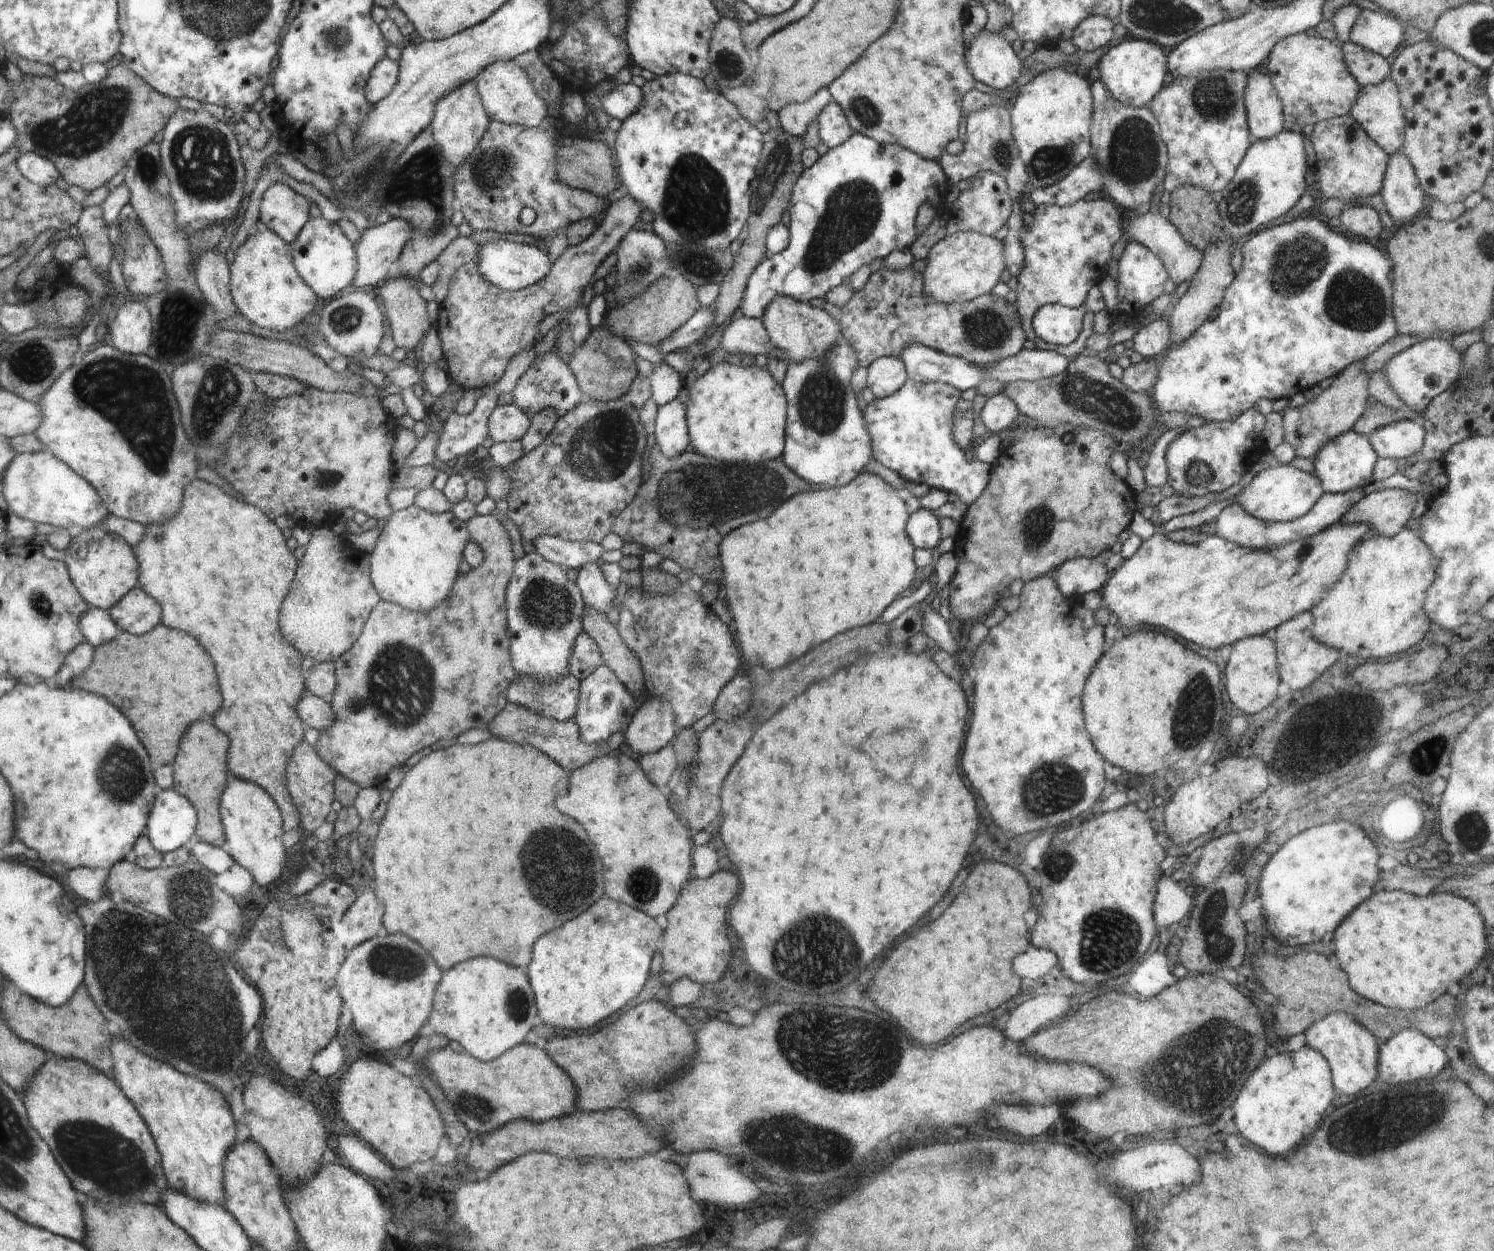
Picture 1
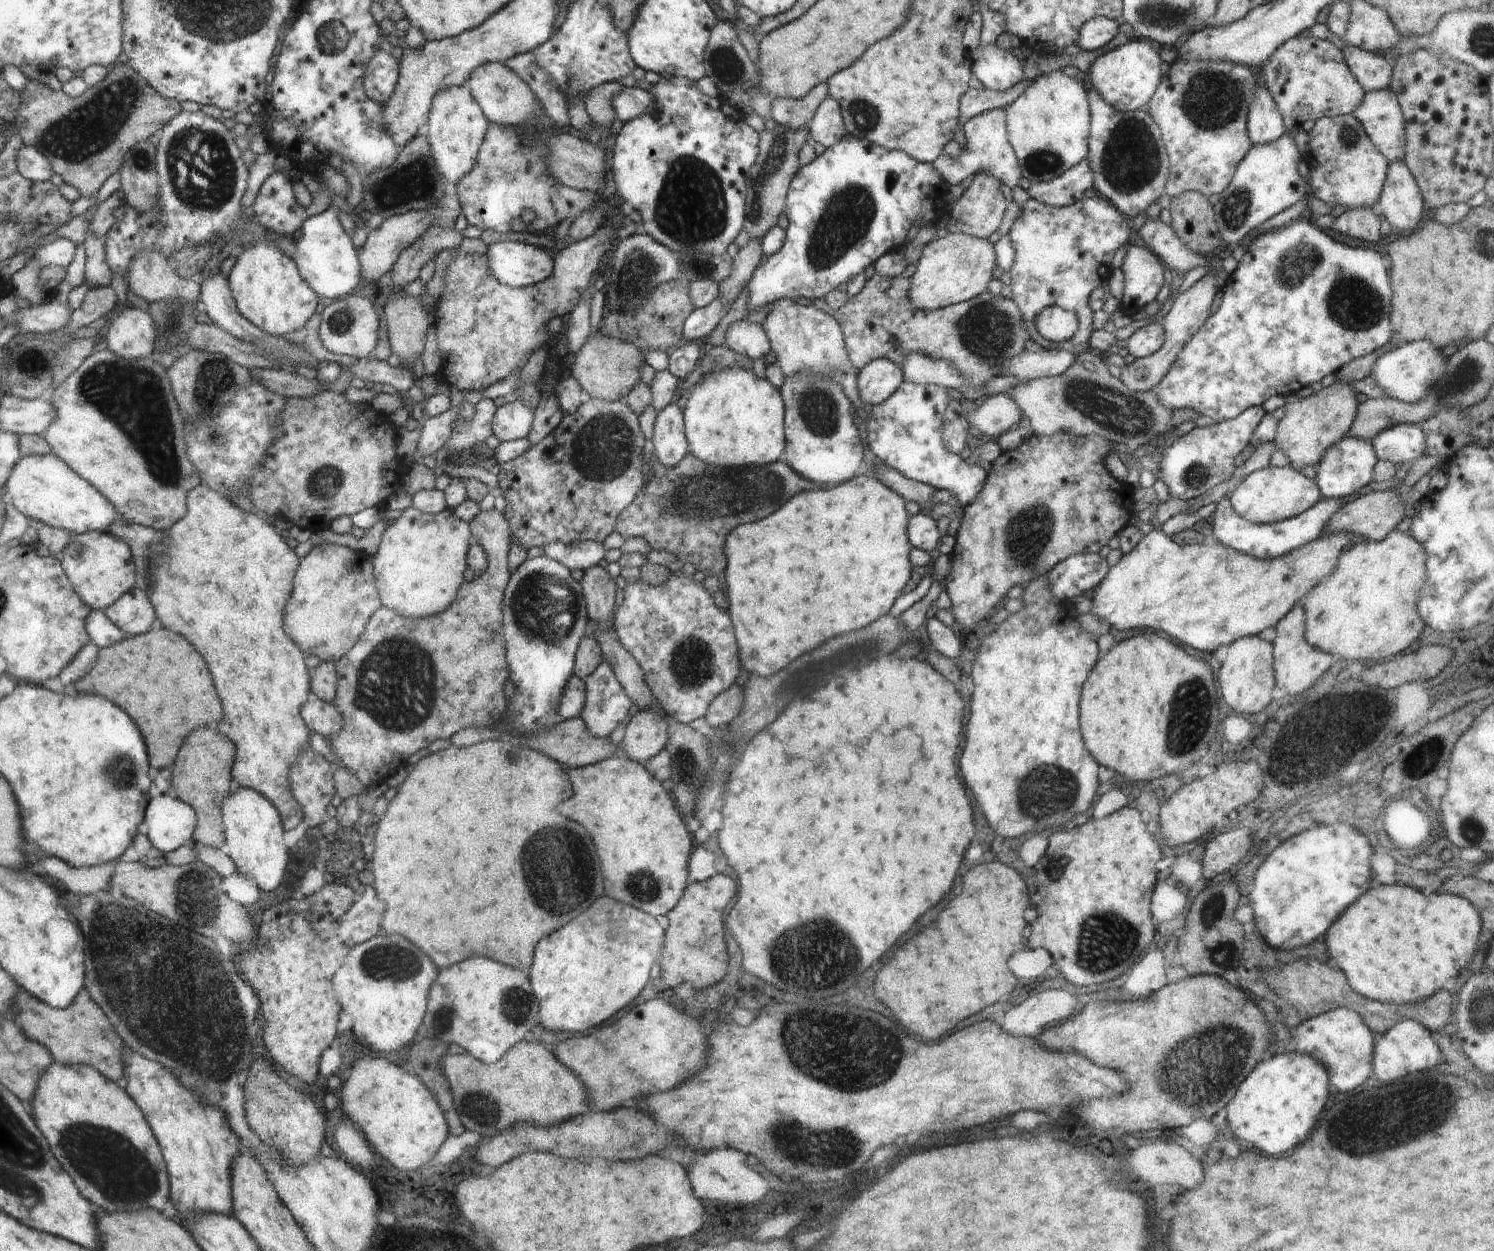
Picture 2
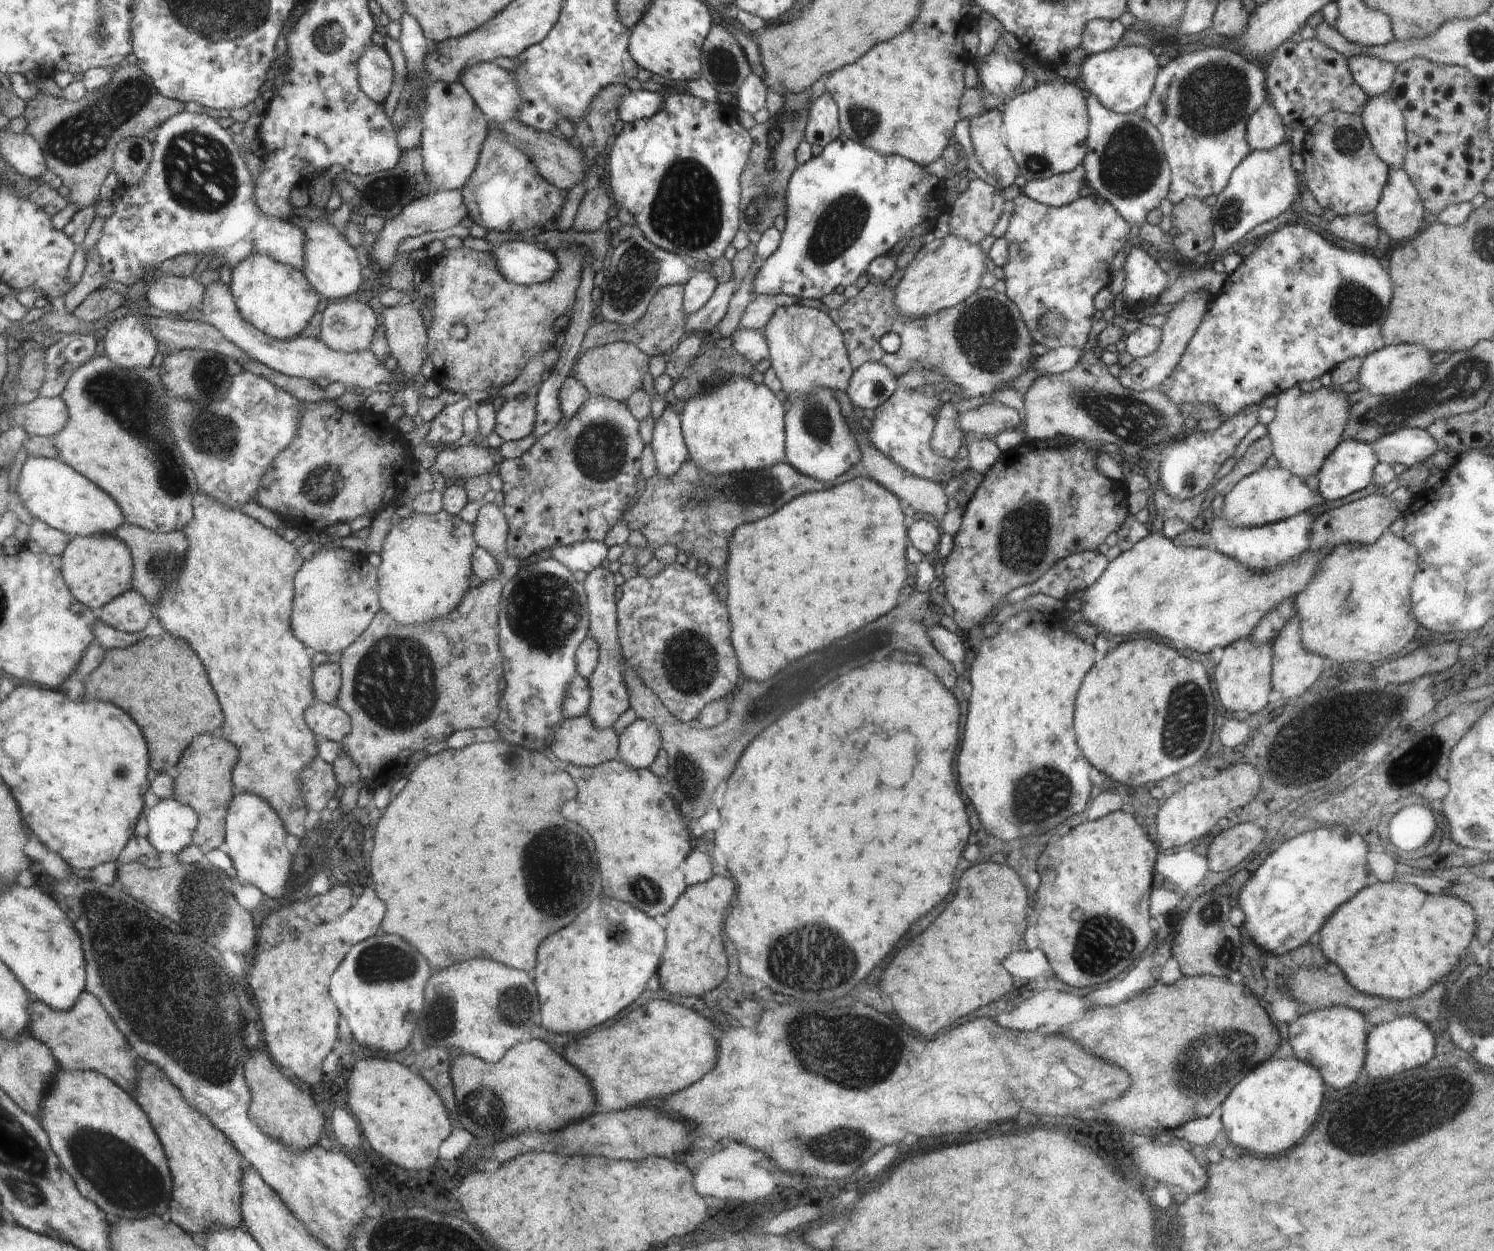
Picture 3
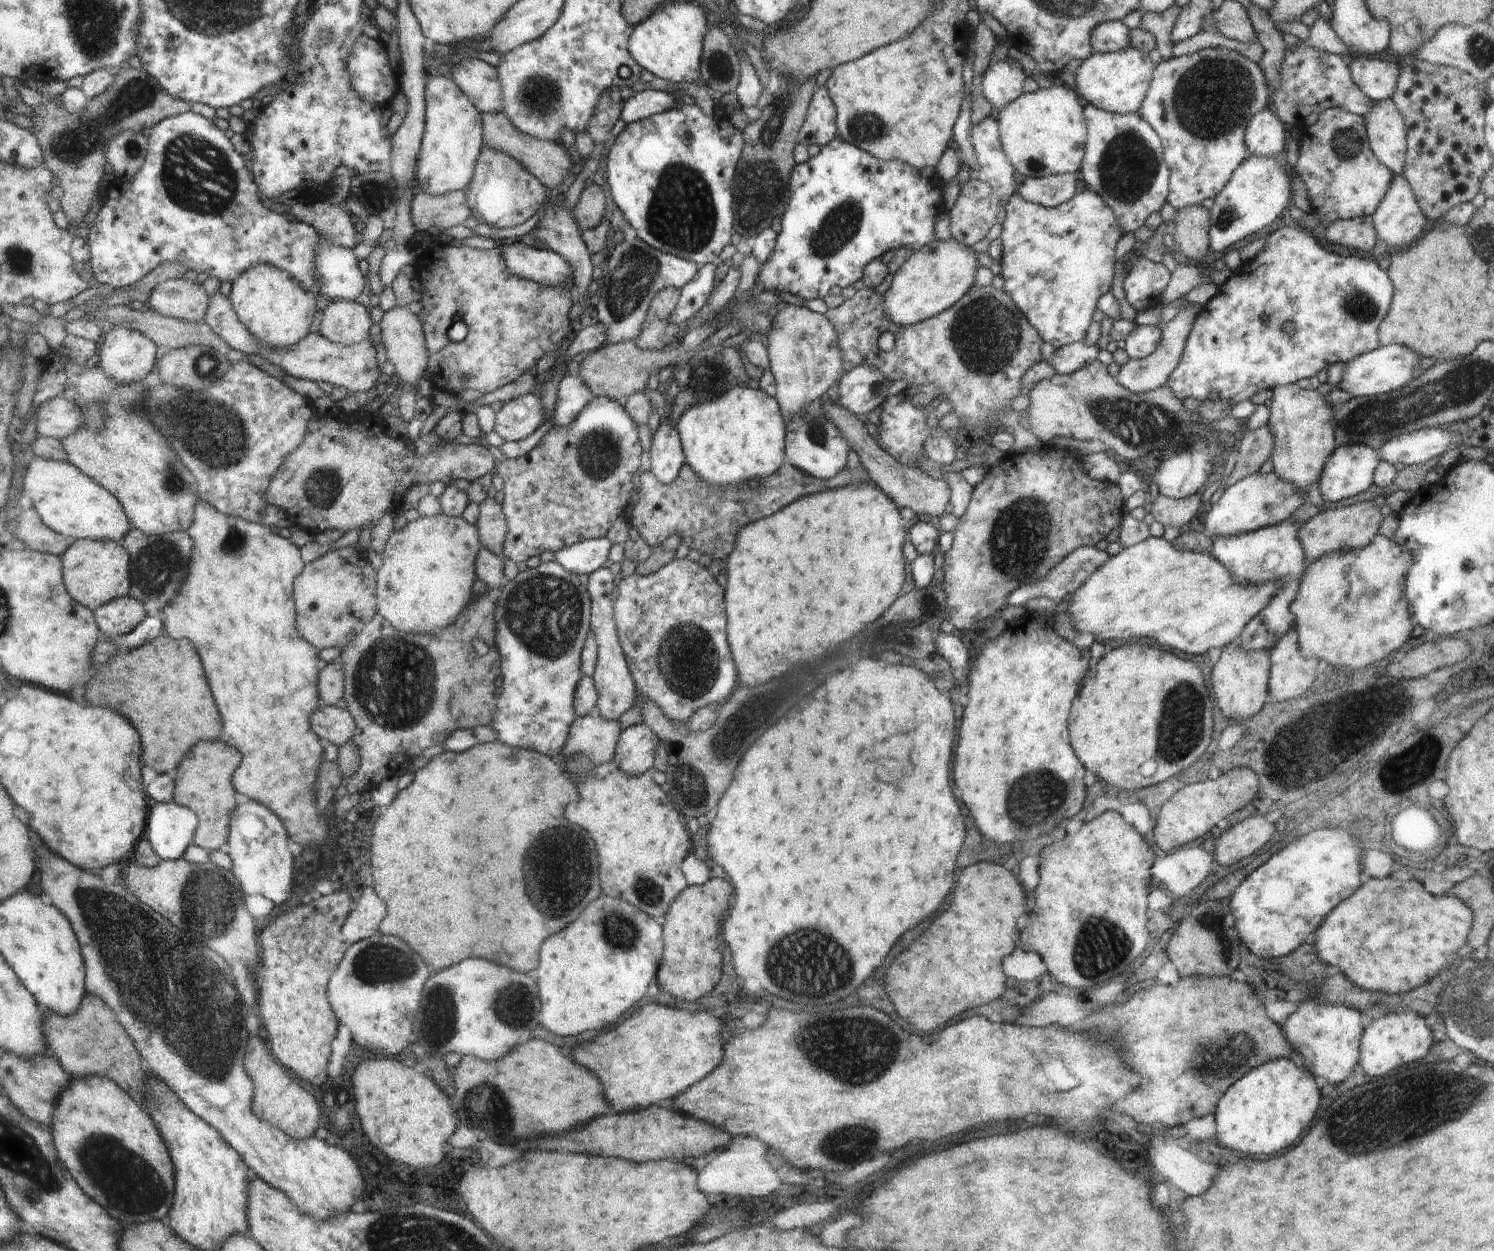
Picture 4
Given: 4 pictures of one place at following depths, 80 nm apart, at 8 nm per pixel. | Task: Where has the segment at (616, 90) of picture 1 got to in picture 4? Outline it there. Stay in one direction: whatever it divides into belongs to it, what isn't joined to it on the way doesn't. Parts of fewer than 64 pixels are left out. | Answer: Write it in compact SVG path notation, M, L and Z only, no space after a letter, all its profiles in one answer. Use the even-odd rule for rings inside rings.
M647 89L634 93L625 103L621 112L624 122L634 123L650 118L680 104L679 94Z

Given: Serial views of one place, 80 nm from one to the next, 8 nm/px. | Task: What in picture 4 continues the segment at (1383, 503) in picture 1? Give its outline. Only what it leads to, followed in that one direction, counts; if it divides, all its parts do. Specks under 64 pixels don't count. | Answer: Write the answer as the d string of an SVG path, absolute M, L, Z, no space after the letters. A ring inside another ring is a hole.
M1369 500L1340 506L1340 508L1324 509L1299 528L1298 536L1304 549L1306 562L1328 555L1329 552L1340 550L1346 552L1364 548L1378 534L1386 513L1390 511L1387 505L1378 507Z

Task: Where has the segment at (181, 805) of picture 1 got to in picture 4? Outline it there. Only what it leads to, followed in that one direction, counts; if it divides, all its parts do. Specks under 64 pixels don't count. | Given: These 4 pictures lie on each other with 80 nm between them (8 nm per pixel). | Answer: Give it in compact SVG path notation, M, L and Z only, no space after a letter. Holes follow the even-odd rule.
M174 801L152 803L145 838L162 861L182 859L198 819L193 809Z

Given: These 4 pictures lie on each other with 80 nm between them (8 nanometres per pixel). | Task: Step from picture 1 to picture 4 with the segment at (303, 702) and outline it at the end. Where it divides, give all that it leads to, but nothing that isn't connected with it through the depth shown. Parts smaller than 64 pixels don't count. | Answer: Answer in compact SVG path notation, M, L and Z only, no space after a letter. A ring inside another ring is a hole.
M318 700L318 708L310 716L310 726L316 736L327 740L328 744L343 745L353 737L356 723L344 705L322 704Z

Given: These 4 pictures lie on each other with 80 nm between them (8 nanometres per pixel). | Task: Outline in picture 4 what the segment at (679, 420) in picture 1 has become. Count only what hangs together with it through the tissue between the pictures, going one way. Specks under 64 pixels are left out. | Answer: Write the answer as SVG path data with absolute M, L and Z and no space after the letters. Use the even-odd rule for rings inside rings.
M662 418L653 432L650 451L652 474L663 483L672 483L678 470L686 466L684 453L678 438L677 424L670 418Z

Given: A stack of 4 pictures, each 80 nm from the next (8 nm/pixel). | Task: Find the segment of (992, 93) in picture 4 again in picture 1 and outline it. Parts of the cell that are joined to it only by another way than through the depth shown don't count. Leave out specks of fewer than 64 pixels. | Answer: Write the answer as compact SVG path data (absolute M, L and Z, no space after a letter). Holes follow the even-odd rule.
M982 29L965 45L966 68L978 82L1004 91L1021 75L1022 63L1012 45L998 33Z

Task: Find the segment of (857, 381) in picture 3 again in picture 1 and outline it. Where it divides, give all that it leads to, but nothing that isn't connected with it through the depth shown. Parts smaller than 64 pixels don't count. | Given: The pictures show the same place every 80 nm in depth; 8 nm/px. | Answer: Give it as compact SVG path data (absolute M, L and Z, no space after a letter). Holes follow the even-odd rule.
M881 357L867 367L866 384L876 399L894 394L908 379L904 361L900 357Z

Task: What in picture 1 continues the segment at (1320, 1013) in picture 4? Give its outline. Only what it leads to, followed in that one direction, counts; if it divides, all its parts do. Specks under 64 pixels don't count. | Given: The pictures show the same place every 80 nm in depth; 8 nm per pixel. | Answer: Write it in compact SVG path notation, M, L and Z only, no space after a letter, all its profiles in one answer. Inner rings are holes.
M1334 1013L1325 1016L1320 1022L1310 1025L1304 1031L1304 1036L1306 1045L1320 1051L1331 1066L1333 1085L1337 1093L1356 1096L1378 1078L1380 1042L1367 1028L1349 1015Z

